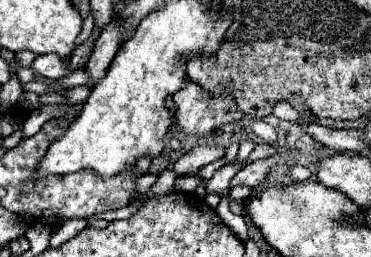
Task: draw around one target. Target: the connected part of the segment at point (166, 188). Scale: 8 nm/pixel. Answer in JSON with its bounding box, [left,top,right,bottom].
[152,171,176,195]

